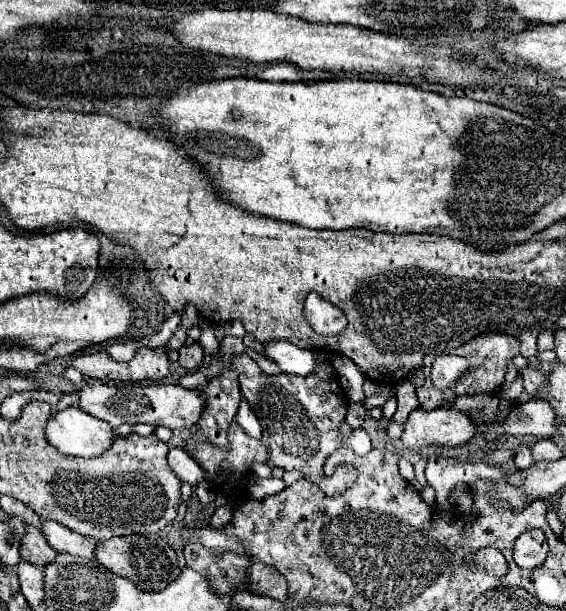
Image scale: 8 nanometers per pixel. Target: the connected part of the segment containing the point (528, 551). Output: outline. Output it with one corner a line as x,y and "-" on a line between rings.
531,529
527,533
523,533
517,541
515,541
515,561
521,567
535,567
535,561
543,561
543,553
547,553
545,549
545,539
541,537
541,531

